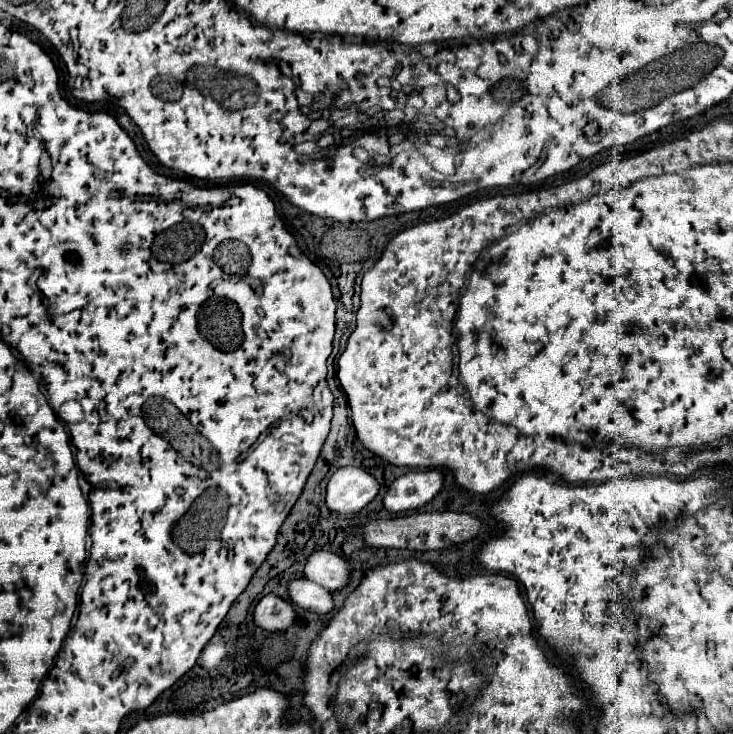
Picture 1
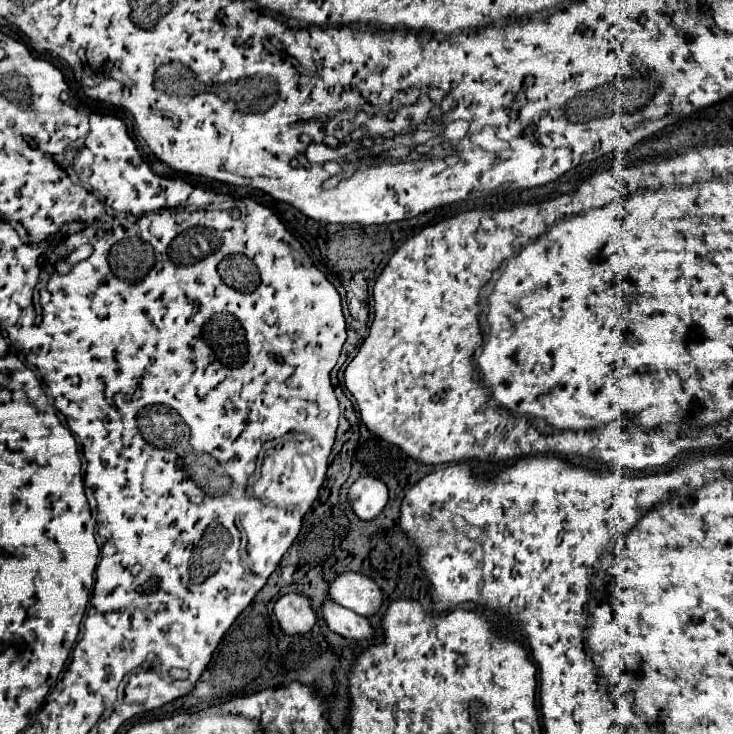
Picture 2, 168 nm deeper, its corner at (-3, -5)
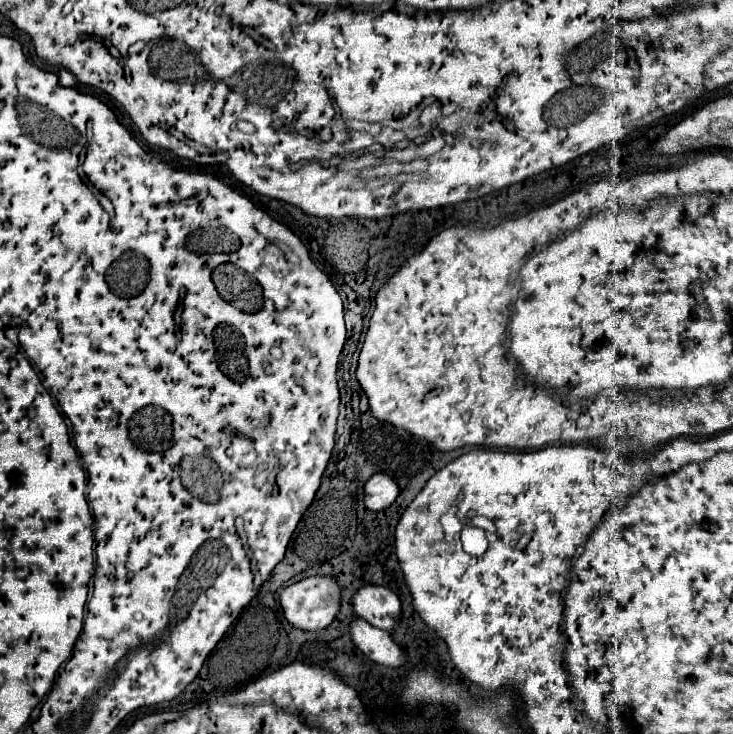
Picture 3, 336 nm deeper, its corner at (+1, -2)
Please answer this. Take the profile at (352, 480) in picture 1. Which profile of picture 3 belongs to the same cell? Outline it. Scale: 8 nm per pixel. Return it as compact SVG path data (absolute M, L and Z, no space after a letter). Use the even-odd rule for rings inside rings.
M379 472L371 476L365 484L365 506L367 510L373 510L373 512L385 510L397 500L399 492L401 492L399 484L391 476Z

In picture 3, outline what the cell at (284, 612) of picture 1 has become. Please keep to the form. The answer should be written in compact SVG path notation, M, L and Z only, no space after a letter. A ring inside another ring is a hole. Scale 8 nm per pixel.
M309 576L281 590L281 606L285 618L301 630L323 630L327 628L339 614L341 608L341 586L337 580L329 576Z

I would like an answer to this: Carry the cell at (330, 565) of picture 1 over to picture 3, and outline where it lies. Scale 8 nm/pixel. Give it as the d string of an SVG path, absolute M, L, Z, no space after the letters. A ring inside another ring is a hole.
M363 586L353 596L355 614L371 626L393 632L401 620L401 602L395 592L383 586Z

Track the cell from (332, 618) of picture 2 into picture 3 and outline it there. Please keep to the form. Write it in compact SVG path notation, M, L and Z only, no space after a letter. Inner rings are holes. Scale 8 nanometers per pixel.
M361 618L351 624L351 638L353 644L377 664L387 668L401 668L407 664L407 654L393 642L391 634L371 626Z

